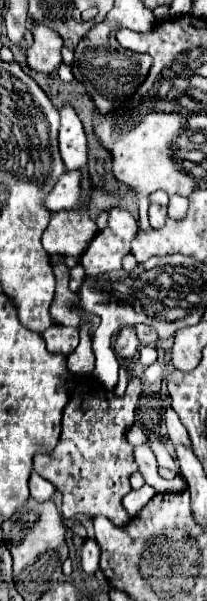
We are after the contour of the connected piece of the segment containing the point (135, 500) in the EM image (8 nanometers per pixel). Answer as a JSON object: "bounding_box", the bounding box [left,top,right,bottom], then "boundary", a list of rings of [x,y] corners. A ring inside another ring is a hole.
{"bounding_box":[122,484,156,516],"boundary":[[[144,484],[140,490],[132,490],[126,498],[122,498],[124,510],[126,510],[130,516],[138,514],[138,512],[148,504],[148,500],[150,500],[154,494],[156,494],[154,488],[148,486],[148,484]]]}

